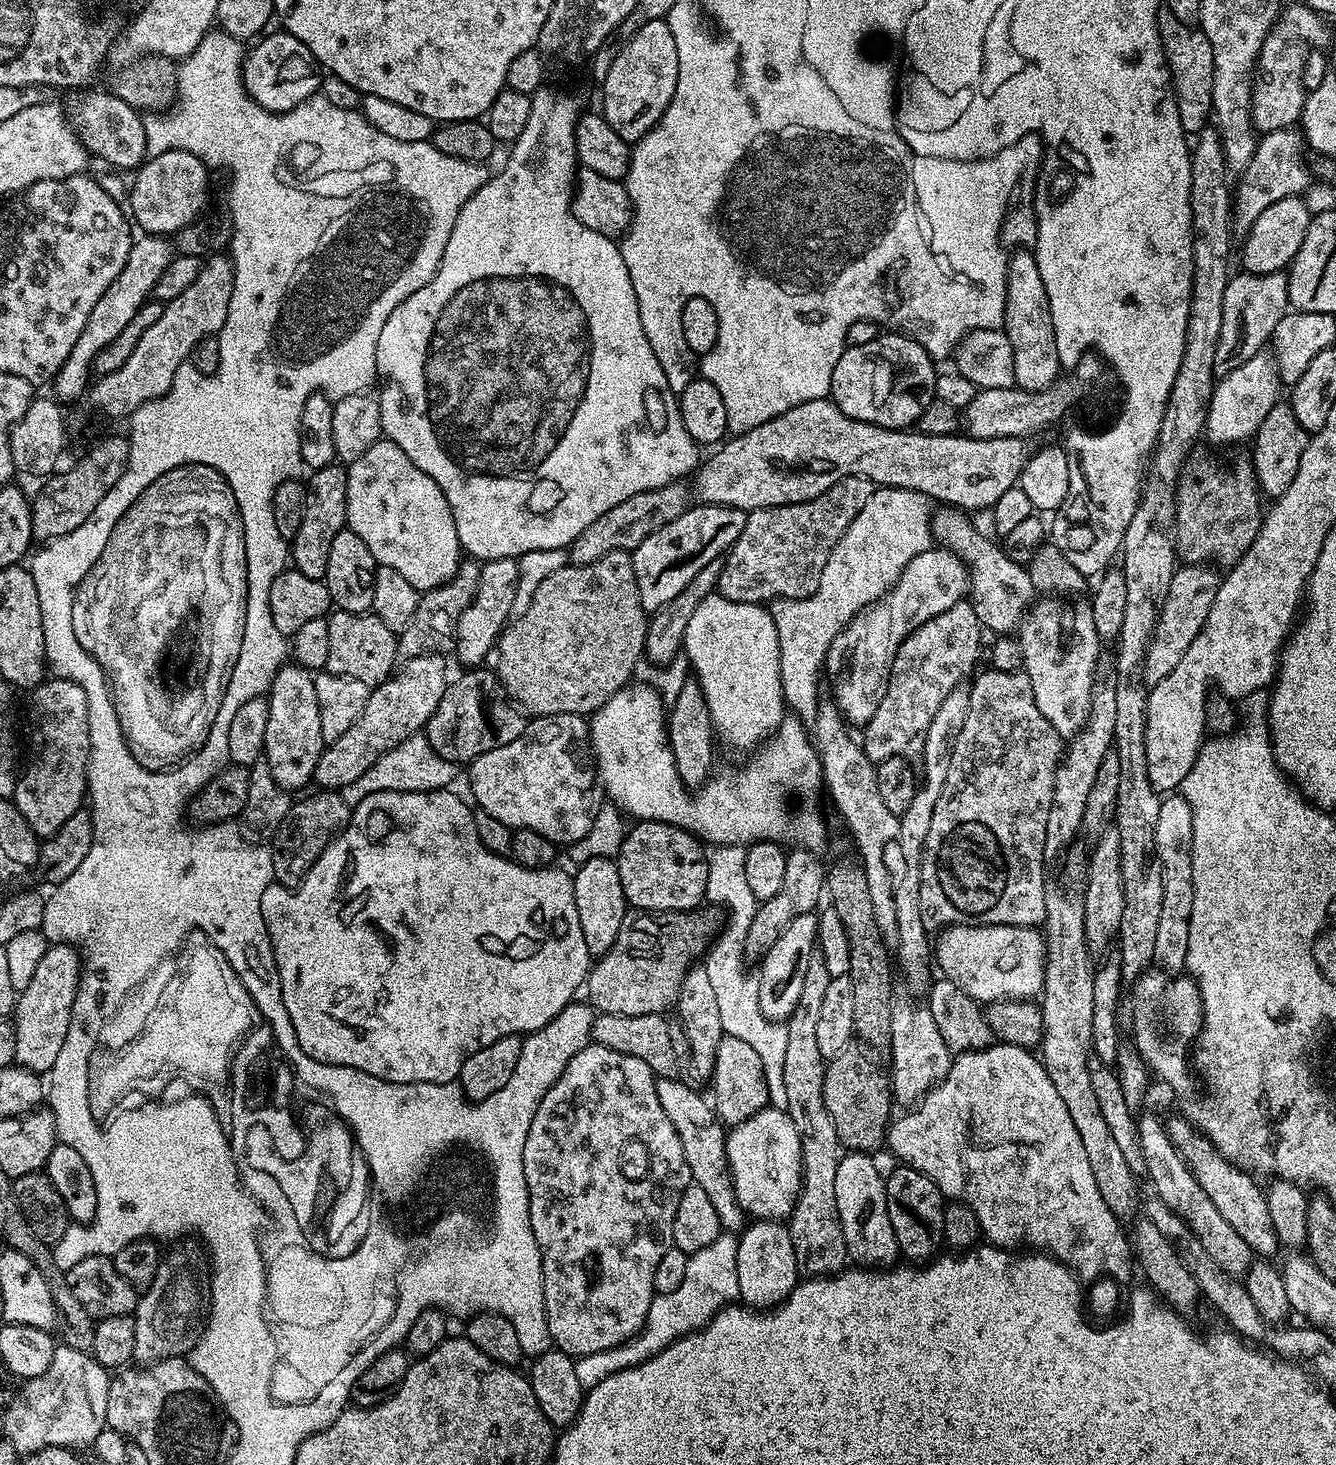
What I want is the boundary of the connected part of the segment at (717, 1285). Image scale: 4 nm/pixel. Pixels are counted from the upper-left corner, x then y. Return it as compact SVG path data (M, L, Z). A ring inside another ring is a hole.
M721 1234L705 1249L689 1255L686 1262L686 1275L678 1285L678 1290L670 1290L670 1294L653 1295L650 1310L644 1319L644 1326L631 1340L610 1350L598 1350L598 1354L575 1357L574 1374L578 1374L580 1385L586 1390L593 1388L598 1386L598 1382L606 1382L606 1378L610 1378L612 1374L630 1370L654 1358L674 1341L682 1339L689 1332L696 1332L699 1328L707 1326L717 1312L729 1307L740 1295L736 1242L735 1235Z

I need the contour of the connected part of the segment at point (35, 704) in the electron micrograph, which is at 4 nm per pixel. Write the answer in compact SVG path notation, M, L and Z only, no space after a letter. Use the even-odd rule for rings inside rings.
M46 678L38 687L31 689L30 696L32 696L32 720L36 723L36 729L32 732L32 757L19 773L14 802L18 810L22 810L22 818L30 822L37 836L47 838L53 836L62 826L62 822L66 822L66 818L70 818L70 814L79 810L86 800L88 755L92 749L88 733L88 703L86 690L82 690L78 682L59 678Z

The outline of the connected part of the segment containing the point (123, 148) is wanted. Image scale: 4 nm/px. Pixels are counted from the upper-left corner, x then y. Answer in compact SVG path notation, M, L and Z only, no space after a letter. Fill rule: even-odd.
M115 91L88 92L80 96L72 105L67 105L66 115L76 130L76 135L84 141L85 148L93 157L105 160L116 168L139 169L148 156L144 116L131 108Z

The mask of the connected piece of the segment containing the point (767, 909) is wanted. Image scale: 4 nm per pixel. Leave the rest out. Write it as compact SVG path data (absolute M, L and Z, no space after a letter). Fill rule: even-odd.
M799 846L793 847L788 852L786 874L783 875L782 887L778 890L778 894L774 894L774 898L763 901L759 905L754 914L754 920L746 932L745 961L759 962L766 954L766 950L770 950L770 946L774 946L778 934L782 934L782 930L786 930L790 921L798 918L798 914L817 911L816 903L819 902L820 896L822 900L826 892L826 864L823 864L816 856L819 855L815 851Z

